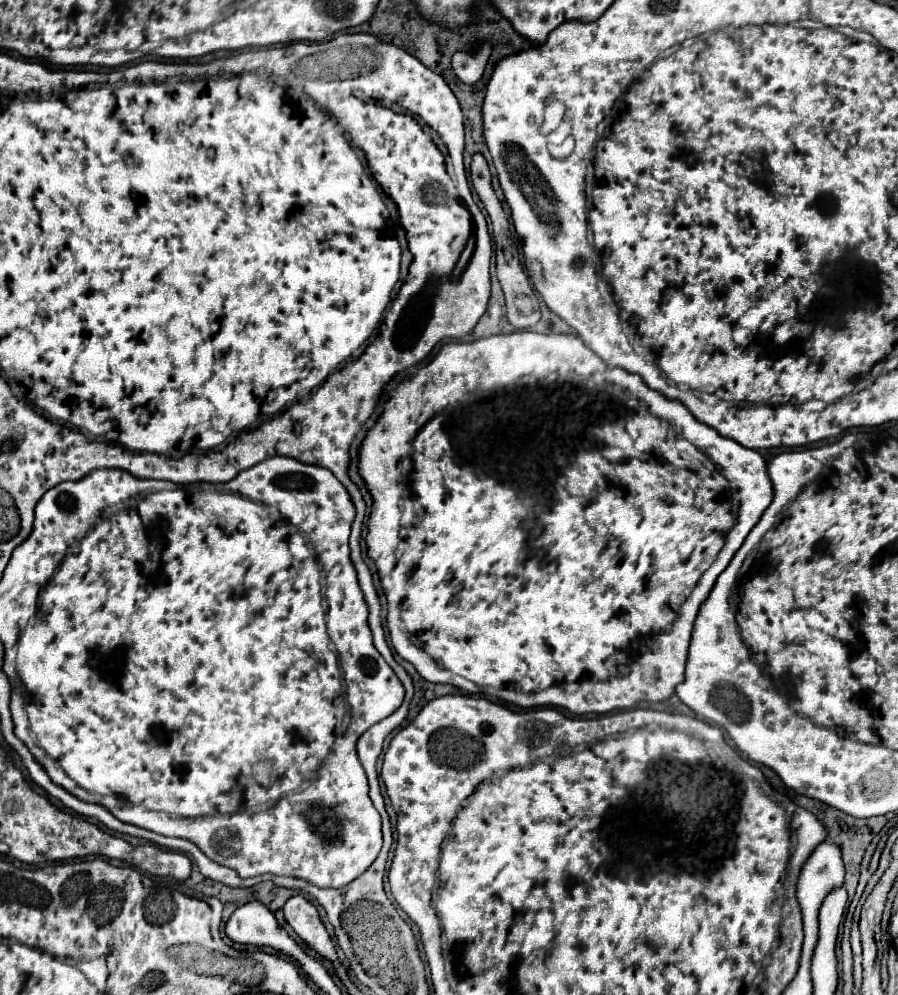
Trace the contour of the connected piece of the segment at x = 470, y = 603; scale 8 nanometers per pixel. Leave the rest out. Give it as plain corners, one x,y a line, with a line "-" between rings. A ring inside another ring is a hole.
524,330
524,332
514,332
514,334
502,334
502,336
488,336
488,338
480,338
480,340
474,340
474,342
468,342
468,344
446,344
436,356
434,356
434,360
430,362
430,364
426,364
424,368
420,368
416,374
412,374
408,380
404,380
402,384
398,384
396,386
396,390
394,390
394,394
390,396
390,400
388,400
388,404
384,406
384,412
382,412
382,416
378,418
378,422
374,424
374,428
370,428
370,432
366,434
366,438
364,438
364,442
362,442
362,448
360,448
360,464
358,464
358,468
360,468
360,476
364,478
364,482
366,482
366,486
368,486
368,490
370,490
370,494
372,494
372,498
374,498
374,506
372,506
372,514
370,514
370,520
368,520
368,536
366,536
366,544
368,544
368,556
374,560
374,564
376,564
376,568
378,568
378,576
380,576
381,587
385,592
387,602
388,602
388,618
386,618
386,624
388,624
388,630
390,630
390,640
392,640
392,646
394,646
394,650
404,658
404,660
408,660
408,662
412,662
414,664
414,668
420,672
420,676
422,678
426,678
426,680
430,680
430,682
438,682
438,684
452,684
452,686
458,686
460,690
464,690
464,692
468,692
468,694
480,694
482,692
482,688
480,686
490,686
490,688
502,688
502,690
496,690
496,698
500,698
500,700
504,700
504,702
508,702
508,704
516,704
516,706
522,706
522,708
536,708
536,706
556,706
556,708
564,708
564,710
570,710
572,714
608,714
608,712
612,712
612,710
626,710
626,708
632,708
632,706
636,706
638,702
660,702
660,700
666,700
666,698
670,698
672,694
674,694
674,688
684,680
684,666
686,666
686,656
688,656
688,644
690,644
690,634
692,634
692,626
694,626
694,620
696,620
696,616
698,616
698,608
700,608
700,604
706,600
706,596
710,594
710,590
712,590
712,586
714,586
714,582
716,582
716,578
720,576
720,572
730,564
730,560
732,560
732,556
736,554
736,550
742,546
742,542
744,542
744,538
746,538
746,534
752,530
752,526
758,522
758,516
762,516
762,512
766,510
766,506
770,506
770,502
772,502
772,486
770,486
770,478
768,478
768,474
766,474
766,460
756,452
756,450
748,450
748,448
744,448
744,446
740,446
738,442
734,442
734,440
728,440
728,438
724,438
724,436
720,436
714,428
710,428
710,426
706,426
706,424
702,424
702,422
698,422
690,412
678,412
678,410
674,410
674,408
670,408
670,412
666,412
666,408
658,408
654,402
652,402
652,408
650,408
650,412
644,408
644,404
640,402
642,398
644,398
644,394
648,392
650,388
642,382
642,378
638,376
638,374
630,374
630,372
626,372
626,370
622,370
622,368
608,368
604,362
602,362
602,358
600,356
596,356
590,348
586,348
584,346
584,342
578,338
578,336
566,336
566,334
536,334
536,332
528,332
528,330
-
554,448
570,448
570,452
568,452
568,464
570,466
560,466
558,470
556,470
556,478
554,478
554,482
552,482
552,478
548,478
548,464
552,462
552,458
554,458
554,454
552,454
552,450
-
410,454
410,458
412,458
412,464
414,464
414,468
412,468
412,474
410,474
410,496
406,498
406,502
404,502
404,485
402,480
402,473
400,468
398,468
398,462
404,458
404,456
408,456
-
528,466
534,466
532,470
536,472
536,474
528,474
-
728,486
728,492
730,492
730,498
738,498
738,502
736,502
736,508
738,508
738,522
734,524
734,516
730,514
730,502
728,502
728,498
724,498
724,488
-
692,588
694,588
694,614
690,614
690,608
686,608
686,606
690,606
690,596
686,598
686,594
690,594
692,592
-
636,660
636,664
630,668
630,672
628,672
628,676
610,676
610,678
602,678
602,676
606,676
606,674
614,674
614,672
618,672
618,666
620,664
630,664
630,662
634,662

